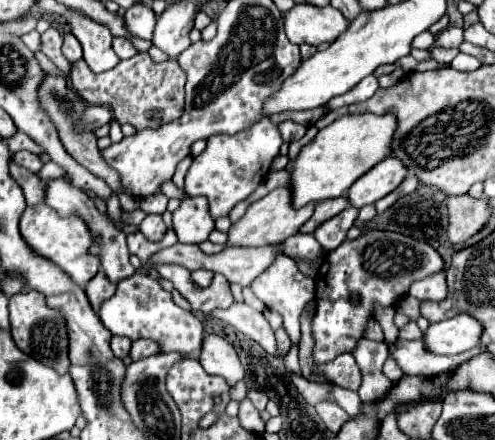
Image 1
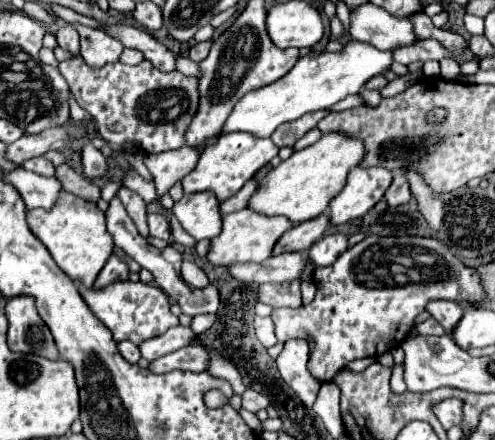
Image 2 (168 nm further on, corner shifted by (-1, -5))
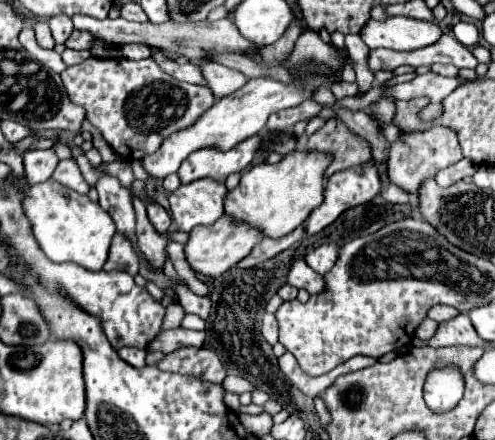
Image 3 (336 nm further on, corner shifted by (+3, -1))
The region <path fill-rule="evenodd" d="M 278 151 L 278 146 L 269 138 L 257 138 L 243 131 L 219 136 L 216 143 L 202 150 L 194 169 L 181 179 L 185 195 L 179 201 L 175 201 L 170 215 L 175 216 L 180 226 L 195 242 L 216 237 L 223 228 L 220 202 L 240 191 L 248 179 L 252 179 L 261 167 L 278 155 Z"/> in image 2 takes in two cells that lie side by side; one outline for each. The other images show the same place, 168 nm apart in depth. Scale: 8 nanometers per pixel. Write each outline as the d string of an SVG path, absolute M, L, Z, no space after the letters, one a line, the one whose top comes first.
M243 131L225 133L213 145L208 145L202 150L198 163L184 179L181 185L184 194L212 191L220 201L235 195L248 179L267 165L277 155L279 148L269 138L257 138Z
M212 191L185 194L175 201L169 213L195 242L209 240L222 232L220 202Z

